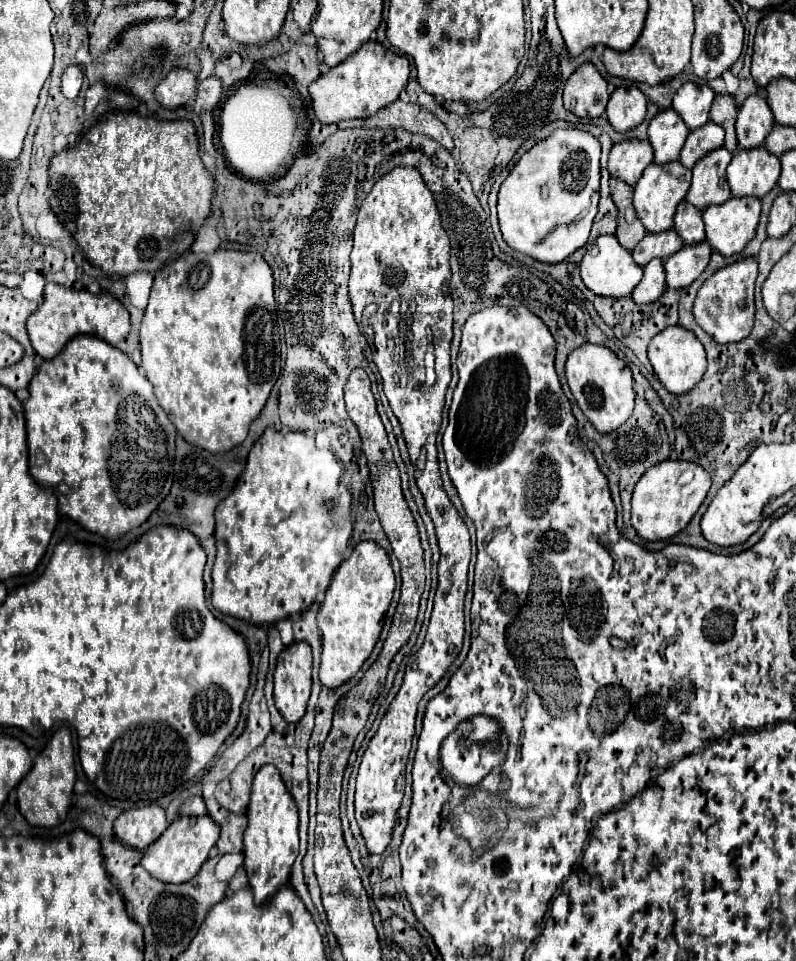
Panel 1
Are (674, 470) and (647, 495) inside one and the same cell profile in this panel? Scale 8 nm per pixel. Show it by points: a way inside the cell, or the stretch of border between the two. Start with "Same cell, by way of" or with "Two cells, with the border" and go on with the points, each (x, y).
Same cell, by way of (647, 491)

